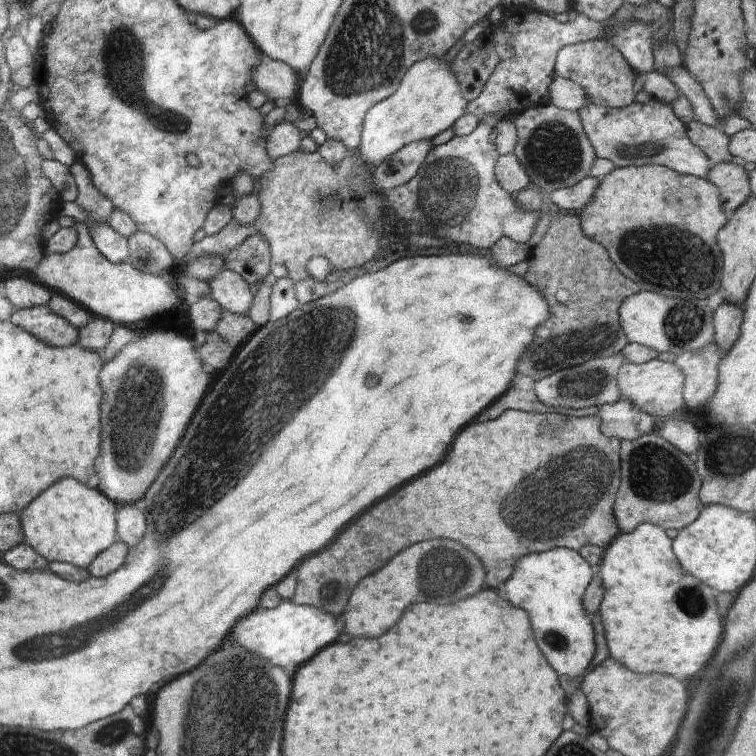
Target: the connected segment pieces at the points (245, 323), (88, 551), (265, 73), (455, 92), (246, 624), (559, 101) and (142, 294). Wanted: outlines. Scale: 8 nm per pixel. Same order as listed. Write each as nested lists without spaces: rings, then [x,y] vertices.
[[[223,310],[218,324],[214,330],[217,338],[226,340],[235,349],[244,343],[250,335],[257,330],[256,324],[252,322],[249,314],[232,314],[228,310]]]
[[[65,477],[56,480],[44,492],[42,500],[34,499],[20,515],[24,523],[27,542],[48,562],[68,562],[88,569],[106,548],[116,542],[116,506],[99,489]]]
[[[261,56],[252,80],[256,90],[262,92],[270,102],[293,99],[300,91],[301,76],[286,62],[272,60],[269,56]]]
[[[430,56],[412,64],[412,68],[408,68],[408,72],[402,77],[396,92],[377,102],[366,112],[357,149],[364,162],[376,166],[407,144],[430,141],[440,132],[451,128],[466,113],[468,102],[462,98],[458,80],[450,68],[451,65],[443,59]]]
[[[283,600],[276,608],[253,612],[238,620],[236,626],[234,634],[238,644],[250,648],[250,652],[258,652],[258,656],[266,656],[266,660],[274,660],[282,668],[308,662],[318,650],[335,643],[343,634],[341,619],[334,618],[326,609],[298,605],[295,600]]]
[[[554,76],[549,86],[551,103],[559,109],[578,111],[590,103],[584,88],[572,80]]]
[[[76,221],[73,226],[78,233],[76,246],[64,254],[46,253],[46,258],[38,264],[35,275],[41,284],[51,292],[62,294],[78,302],[80,306],[111,320],[115,325],[133,327],[150,322],[150,316],[160,312],[176,312],[181,300],[176,295],[175,287],[170,286],[169,279],[142,272],[127,262],[113,262],[98,252],[97,245],[90,238],[86,224]]]

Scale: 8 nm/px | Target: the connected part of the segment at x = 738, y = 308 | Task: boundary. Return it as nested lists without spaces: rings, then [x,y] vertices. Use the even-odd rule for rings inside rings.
[[[724,301],[716,308],[713,315],[714,328],[716,329],[715,340],[722,356],[738,340],[743,316],[743,304],[732,304],[732,302]]]

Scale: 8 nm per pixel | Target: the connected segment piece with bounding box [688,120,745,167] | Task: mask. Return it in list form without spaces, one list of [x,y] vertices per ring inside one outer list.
[[[694,120],[688,125],[688,135],[694,144],[704,150],[712,167],[716,164],[722,164],[722,162],[745,164],[743,160],[736,160],[730,154],[730,137],[721,129],[706,126]]]

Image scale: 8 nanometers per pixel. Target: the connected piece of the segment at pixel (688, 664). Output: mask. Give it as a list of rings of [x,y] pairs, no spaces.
[[[640,523],[632,532],[620,533],[604,549],[596,572],[604,586],[599,610],[612,660],[618,660],[618,664],[638,674],[660,672],[678,676],[678,680],[690,680],[690,676],[698,676],[698,672],[714,662],[716,650],[724,640],[726,622],[722,612],[718,612],[720,592],[682,568],[673,552],[673,540],[666,535],[665,529],[655,524]]]

